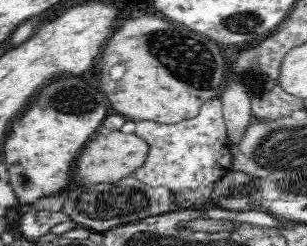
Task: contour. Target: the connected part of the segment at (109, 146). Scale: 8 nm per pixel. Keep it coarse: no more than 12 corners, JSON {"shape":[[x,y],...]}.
{"shape":[[99,134],[75,168],[93,184],[143,166],[149,144],[135,134]]}

